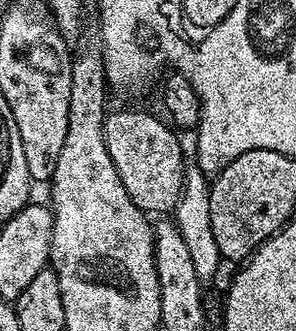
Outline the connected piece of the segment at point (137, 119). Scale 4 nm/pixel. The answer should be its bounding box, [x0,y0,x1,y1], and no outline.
[104,108,184,214]

